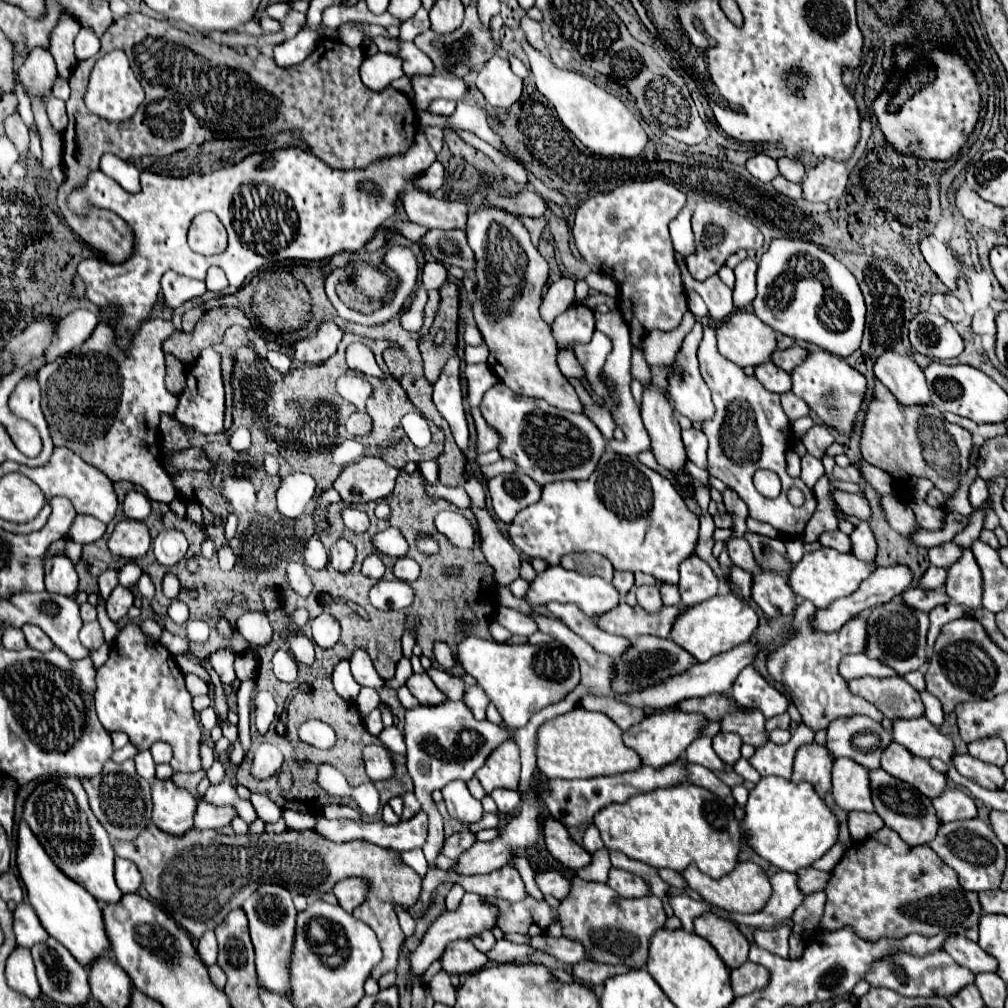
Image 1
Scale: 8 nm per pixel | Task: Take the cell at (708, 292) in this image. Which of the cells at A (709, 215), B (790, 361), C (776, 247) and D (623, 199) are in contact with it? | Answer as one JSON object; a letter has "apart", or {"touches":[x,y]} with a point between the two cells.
{"A":{"touches":[692,276]},"B":"apart","C":"apart","D":{"touches":[679,271]}}

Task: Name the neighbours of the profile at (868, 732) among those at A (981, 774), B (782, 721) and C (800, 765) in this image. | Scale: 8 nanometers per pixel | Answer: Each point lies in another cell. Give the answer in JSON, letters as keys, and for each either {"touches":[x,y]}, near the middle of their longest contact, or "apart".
{"A":"apart","B":"apart","C":{"touches":[828,752]}}

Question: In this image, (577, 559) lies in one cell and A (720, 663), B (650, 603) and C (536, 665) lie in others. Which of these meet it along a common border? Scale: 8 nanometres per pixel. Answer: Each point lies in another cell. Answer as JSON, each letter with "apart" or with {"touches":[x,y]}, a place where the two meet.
{"A":"apart","B":"apart","C":"apart"}

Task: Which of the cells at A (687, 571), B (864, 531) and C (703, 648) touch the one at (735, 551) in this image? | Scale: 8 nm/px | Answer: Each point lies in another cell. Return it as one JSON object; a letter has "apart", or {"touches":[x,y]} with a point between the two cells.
{"A":"apart","B":"apart","C":"apart"}

